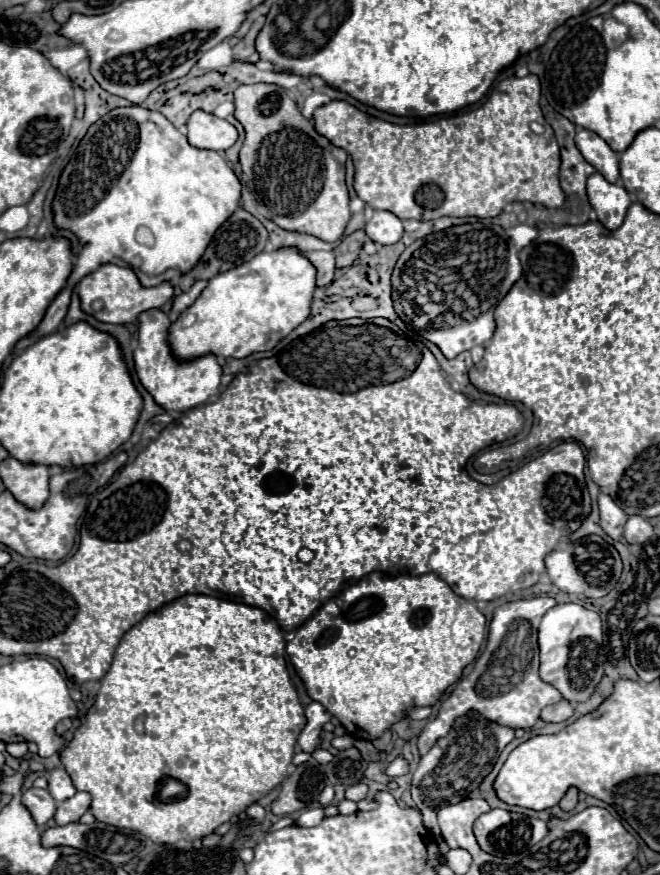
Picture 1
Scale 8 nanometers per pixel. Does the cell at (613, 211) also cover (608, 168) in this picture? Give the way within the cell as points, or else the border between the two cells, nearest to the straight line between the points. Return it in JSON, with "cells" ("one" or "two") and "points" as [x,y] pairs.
{"cells":"two","points":[[595,172],[600,173],[600,175],[602,175],[602,177],[604,177],[604,179],[608,181],[608,183],[618,184],[620,182]]}

